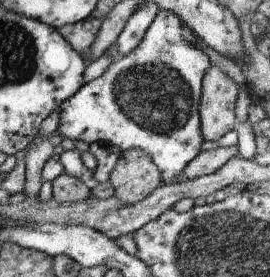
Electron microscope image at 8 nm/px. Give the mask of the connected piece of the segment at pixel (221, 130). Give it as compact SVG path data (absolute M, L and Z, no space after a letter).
M210 65L204 72L198 102L200 133L203 141L218 140L225 132L235 128L237 89L238 85L217 66Z

